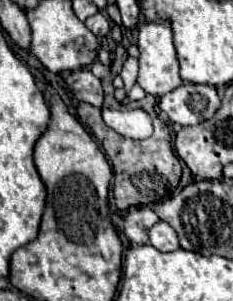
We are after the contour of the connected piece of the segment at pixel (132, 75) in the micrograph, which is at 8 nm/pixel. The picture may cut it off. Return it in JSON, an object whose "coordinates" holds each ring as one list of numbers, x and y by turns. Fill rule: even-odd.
{"coordinates":[[127,58,127,62,125,62,125,66,123,66,123,72,121,72,121,78,123,78,123,88,125,88,125,92,129,92,131,88,133,88,133,84,135,84,135,78,137,78,137,60,135,58]]}

